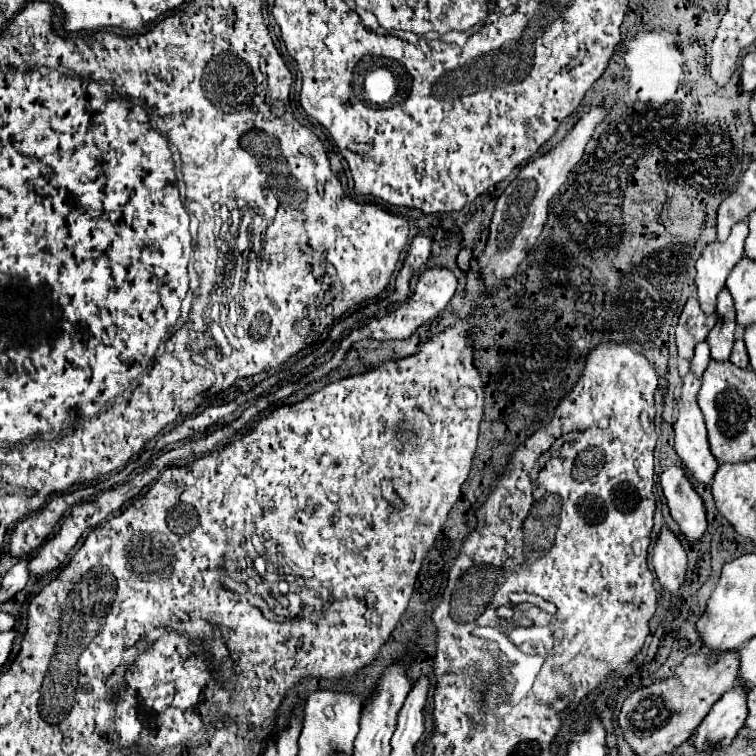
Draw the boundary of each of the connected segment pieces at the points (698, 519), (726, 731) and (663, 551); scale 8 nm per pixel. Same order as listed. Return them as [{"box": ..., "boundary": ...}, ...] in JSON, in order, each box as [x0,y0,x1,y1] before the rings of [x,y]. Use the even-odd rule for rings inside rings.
[{"box":[660,466,708,544],"boundary":[[[680,466],[668,468],[660,476],[660,484],[670,508],[672,518],[680,526],[680,532],[690,544],[696,544],[702,540],[702,536],[708,530],[706,510],[702,504],[702,498],[690,484],[690,480],[684,476],[684,470]]]},{"box":[694,684,746,746],"boundary":[[[736,684],[728,690],[702,720],[694,734],[694,746],[726,746],[746,722],[746,688]]]},{"box":[652,526,686,594],"boundary":[[[664,526],[660,532],[660,540],[652,554],[652,566],[658,576],[662,588],[670,594],[678,594],[682,584],[686,582],[686,552],[680,540]]]}]

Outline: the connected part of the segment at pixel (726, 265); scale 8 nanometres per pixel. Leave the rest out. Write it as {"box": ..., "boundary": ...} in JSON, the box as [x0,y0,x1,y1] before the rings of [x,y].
{"box":[696,222,748,314],"boundary":[[[738,222],[732,228],[732,234],[726,242],[712,242],[702,252],[702,256],[696,262],[696,288],[698,288],[698,300],[700,308],[706,314],[716,312],[716,298],[718,292],[724,288],[726,278],[734,270],[734,264],[742,260],[744,256],[744,242],[748,236],[748,224]]]}

